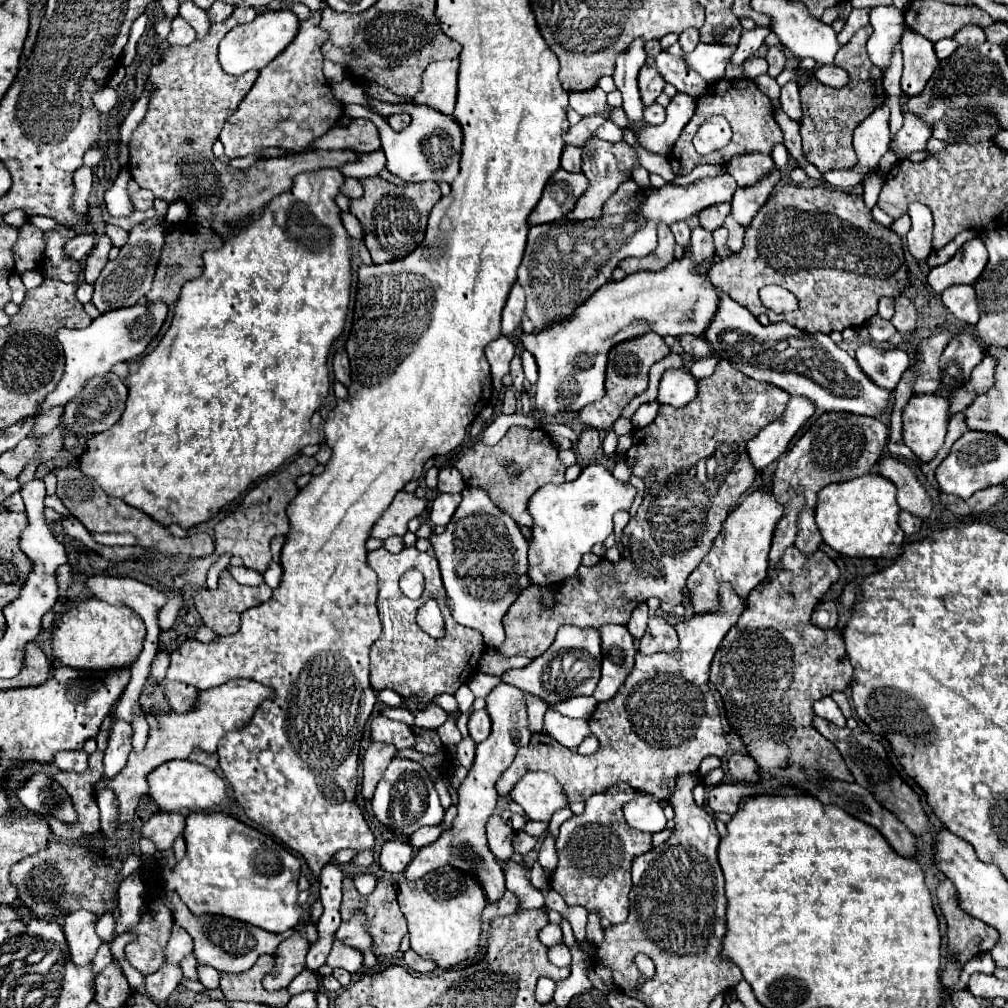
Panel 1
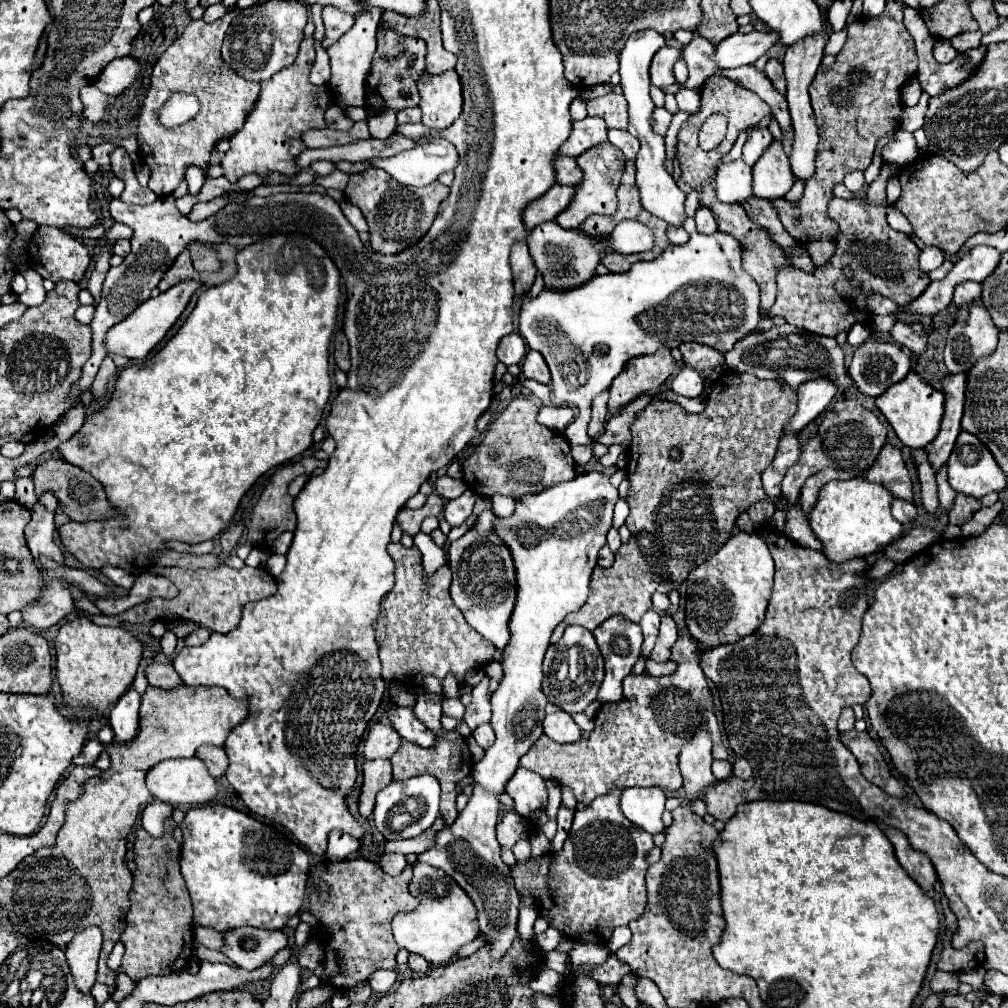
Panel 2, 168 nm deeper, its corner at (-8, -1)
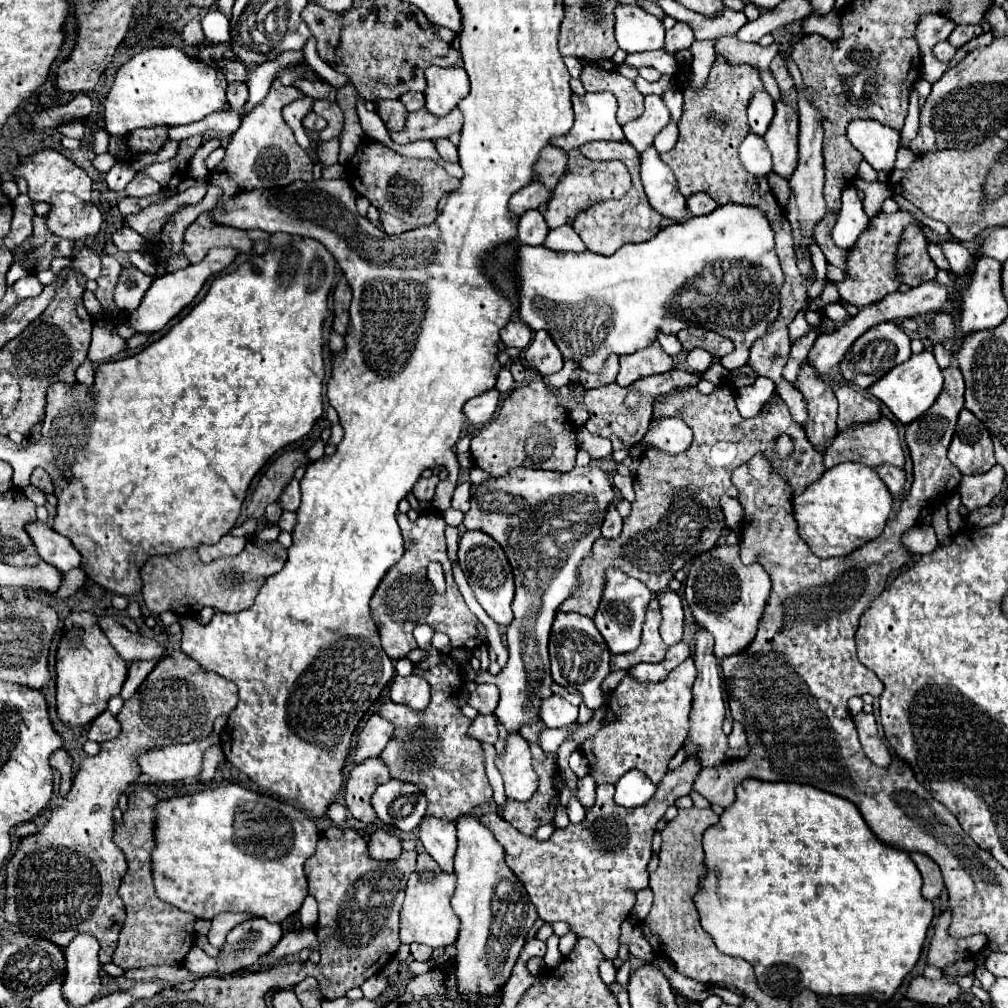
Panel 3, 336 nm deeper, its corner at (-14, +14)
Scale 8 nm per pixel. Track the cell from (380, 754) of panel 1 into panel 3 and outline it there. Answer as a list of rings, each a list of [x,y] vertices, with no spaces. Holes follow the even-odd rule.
[[[369,757],[369,761],[355,765],[345,785],[345,801],[349,813],[363,823],[373,823],[375,811],[371,807],[371,795],[381,783],[387,783],[389,779],[391,773],[387,765],[383,765],[381,757]]]

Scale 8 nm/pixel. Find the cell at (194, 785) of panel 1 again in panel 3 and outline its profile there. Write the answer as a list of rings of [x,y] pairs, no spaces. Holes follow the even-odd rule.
[[[216,733],[201,741],[189,745],[169,745],[163,749],[153,749],[139,757],[141,771],[155,781],[181,781],[187,777],[199,777],[203,771],[203,753],[205,749],[218,744]]]

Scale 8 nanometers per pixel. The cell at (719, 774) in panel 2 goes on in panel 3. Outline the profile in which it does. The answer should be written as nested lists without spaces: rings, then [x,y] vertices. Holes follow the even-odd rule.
[[[733,723],[733,731],[729,735],[729,747],[741,747],[747,743],[747,737],[745,737],[745,729],[739,725],[739,723]]]

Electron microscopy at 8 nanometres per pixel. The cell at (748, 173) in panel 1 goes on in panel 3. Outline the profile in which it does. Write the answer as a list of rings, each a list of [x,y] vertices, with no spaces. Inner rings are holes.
[[[765,91],[755,93],[753,99],[751,99],[751,105],[747,107],[747,117],[749,117],[751,133],[763,137],[765,131],[769,129],[769,125],[771,125],[773,113],[775,113],[775,107],[773,107],[771,97]]]

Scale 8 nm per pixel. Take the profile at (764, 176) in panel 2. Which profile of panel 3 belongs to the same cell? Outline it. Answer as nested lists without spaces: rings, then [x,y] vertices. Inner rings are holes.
[[[783,101],[775,103],[775,117],[763,139],[773,155],[773,171],[783,179],[791,177],[797,167],[797,131],[797,113]]]

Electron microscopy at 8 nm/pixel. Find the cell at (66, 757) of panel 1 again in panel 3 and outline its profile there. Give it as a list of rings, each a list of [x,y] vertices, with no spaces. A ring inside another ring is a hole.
[[[101,713],[89,727],[89,733],[87,733],[87,739],[89,741],[97,741],[97,743],[103,743],[107,739],[113,739],[119,735],[119,723],[117,719],[111,715],[111,713]]]

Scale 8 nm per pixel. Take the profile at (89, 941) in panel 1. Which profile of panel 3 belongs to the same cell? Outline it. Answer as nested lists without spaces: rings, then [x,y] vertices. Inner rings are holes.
[[[79,933],[65,949],[67,977],[63,983],[63,995],[71,1005],[91,1003],[101,989],[99,979],[99,943],[89,933]]]

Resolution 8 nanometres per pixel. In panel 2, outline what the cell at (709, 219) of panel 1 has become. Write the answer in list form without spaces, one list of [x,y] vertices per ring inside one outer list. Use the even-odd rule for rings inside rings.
[[[701,206],[695,214],[695,224],[697,224],[697,232],[701,234],[713,234],[717,232],[717,222],[715,222],[715,216],[713,212],[709,212],[709,208]]]

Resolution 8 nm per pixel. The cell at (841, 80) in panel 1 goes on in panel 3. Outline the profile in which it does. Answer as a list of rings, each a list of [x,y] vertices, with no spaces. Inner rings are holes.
[[[833,9],[833,13],[827,17],[809,17],[807,21],[803,19],[801,25],[807,33],[819,33],[831,41],[839,41],[843,37],[841,31],[841,19],[839,19],[839,11]],[[833,15],[833,17],[831,17]]]

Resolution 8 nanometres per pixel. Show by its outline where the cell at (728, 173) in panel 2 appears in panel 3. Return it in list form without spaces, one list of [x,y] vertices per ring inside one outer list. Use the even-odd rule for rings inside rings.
[[[749,133],[739,145],[739,161],[753,177],[763,177],[771,173],[771,153],[763,137],[757,137],[753,133]]]

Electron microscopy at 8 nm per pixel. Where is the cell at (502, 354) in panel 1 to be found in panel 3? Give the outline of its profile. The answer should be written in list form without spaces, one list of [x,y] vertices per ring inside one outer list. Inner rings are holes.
[[[509,321],[503,329],[501,329],[501,341],[507,347],[517,347],[517,349],[525,349],[531,341],[531,329],[523,323],[523,321]]]

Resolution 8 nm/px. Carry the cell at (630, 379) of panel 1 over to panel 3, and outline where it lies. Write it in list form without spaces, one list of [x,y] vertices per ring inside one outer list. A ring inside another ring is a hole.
[[[655,341],[647,349],[641,349],[633,355],[621,357],[619,359],[619,375],[617,375],[617,385],[629,387],[641,377],[655,375],[655,373],[667,373],[673,369],[673,357],[667,355],[661,345]]]

